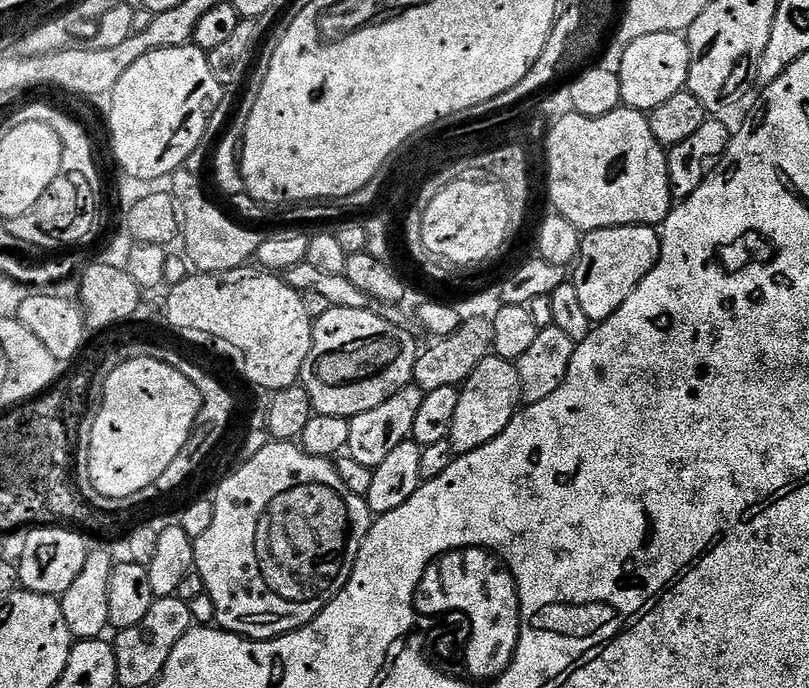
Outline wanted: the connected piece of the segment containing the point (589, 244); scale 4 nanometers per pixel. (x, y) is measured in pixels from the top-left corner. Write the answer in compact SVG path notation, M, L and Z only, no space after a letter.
M631 224L630 226L614 226L613 228L599 228L593 232L584 232L580 238L580 250L574 261L576 273L571 273L570 282L578 290L578 299L586 310L586 318L594 322L608 320L620 309L622 302L634 294L638 282L654 270L660 257L660 232L655 227L646 224Z

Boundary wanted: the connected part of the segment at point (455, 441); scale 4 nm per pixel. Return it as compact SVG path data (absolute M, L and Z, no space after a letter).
M489 354L460 388L458 410L454 413L454 426L450 437L453 453L473 452L498 438L516 415L520 403L520 379L515 363Z

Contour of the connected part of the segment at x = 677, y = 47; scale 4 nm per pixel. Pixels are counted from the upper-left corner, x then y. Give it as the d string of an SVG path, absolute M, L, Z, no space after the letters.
M679 32L646 34L624 48L618 61L620 77L620 99L623 107L637 108L642 113L653 112L662 102L667 102L673 94L685 91L692 55L687 39Z

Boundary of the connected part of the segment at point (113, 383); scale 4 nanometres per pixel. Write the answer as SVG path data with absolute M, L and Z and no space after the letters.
M137 358L119 364L104 379L104 390L99 400L100 409L95 409L92 432L86 438L90 479L100 496L130 498L130 494L138 494L162 478L166 466L178 458L182 446L186 446L192 437L192 429L196 427L200 413L200 392L192 385L190 378L182 378L174 366L166 366L166 362L154 362L154 358Z

